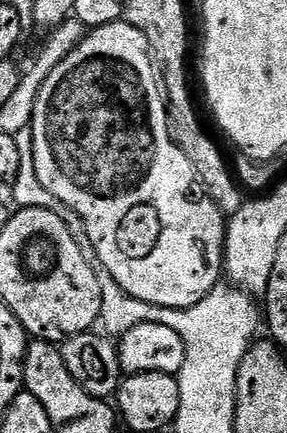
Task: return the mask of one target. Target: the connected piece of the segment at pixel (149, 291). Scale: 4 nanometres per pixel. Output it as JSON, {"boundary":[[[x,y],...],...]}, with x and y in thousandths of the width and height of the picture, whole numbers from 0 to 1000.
{"boundary":[[[432,51],[362,55],[321,67],[289,92],[275,95],[199,155],[178,162],[178,171],[150,189],[132,231],[122,236],[108,293],[122,402],[132,404],[150,430],[206,457],[206,467],[226,467],[300,508],[307,538],[317,540],[317,559],[345,605],[373,614],[387,642],[401,642],[401,651],[429,661],[439,679],[533,702],[547,711],[662,711],[690,702],[732,670],[756,663],[777,637],[784,605],[791,499],[714,441],[711,427],[686,409],[679,383],[617,333],[606,307],[596,303],[596,259],[568,219],[568,194],[554,182],[537,132],[526,127],[519,90],[481,65]]]}

